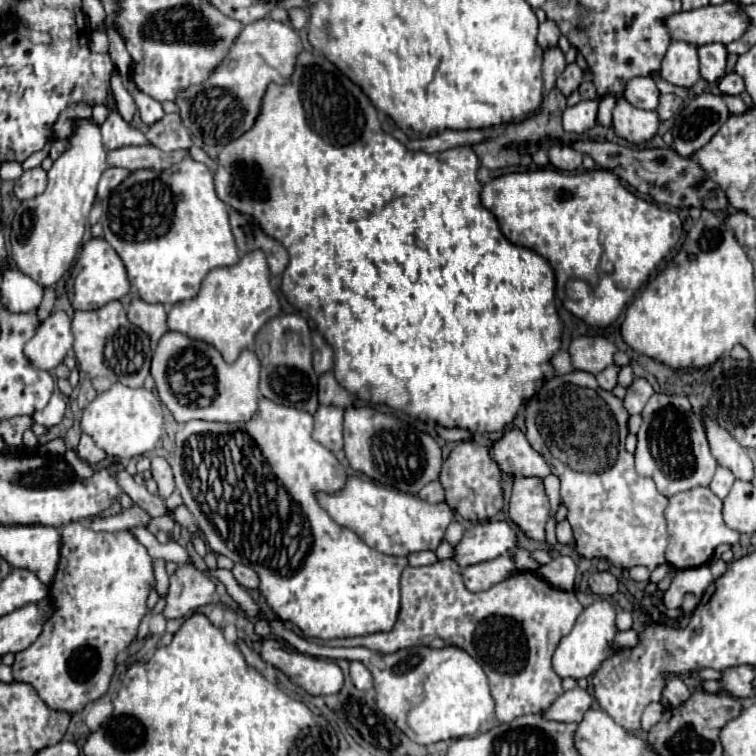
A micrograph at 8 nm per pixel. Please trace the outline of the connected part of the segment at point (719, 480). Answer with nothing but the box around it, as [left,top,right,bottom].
[709,465,735,499]

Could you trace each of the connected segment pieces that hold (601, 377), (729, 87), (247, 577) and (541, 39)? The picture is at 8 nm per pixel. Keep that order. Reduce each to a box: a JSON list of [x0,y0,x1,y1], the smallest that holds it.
[[597,365,619,391],[719,73,745,95],[231,563,259,589],[537,21,561,49]]

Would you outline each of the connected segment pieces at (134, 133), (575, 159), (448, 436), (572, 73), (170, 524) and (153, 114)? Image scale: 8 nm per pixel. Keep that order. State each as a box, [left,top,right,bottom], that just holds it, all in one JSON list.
[[101,91,149,151],[549,145,583,171],[437,427,473,441],[557,61,583,97],[147,515,175,535],[123,79,163,125]]

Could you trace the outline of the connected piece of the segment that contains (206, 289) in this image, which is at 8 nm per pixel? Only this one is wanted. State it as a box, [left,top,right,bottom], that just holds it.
[169,251,281,363]

